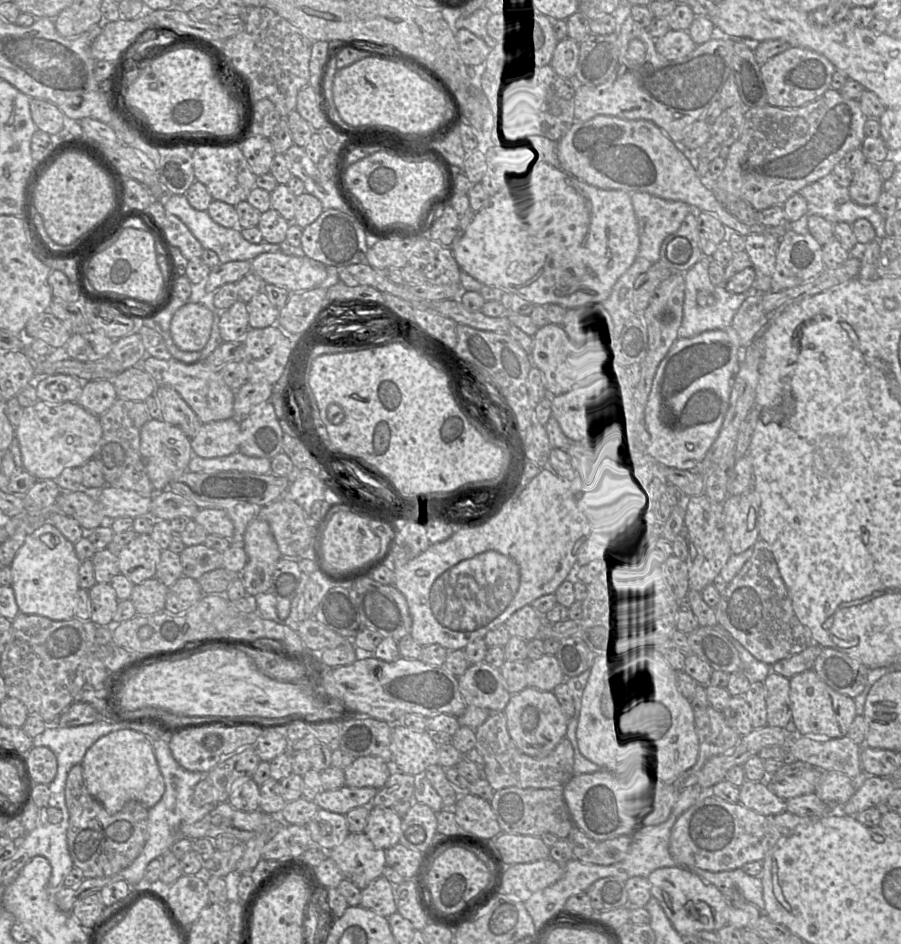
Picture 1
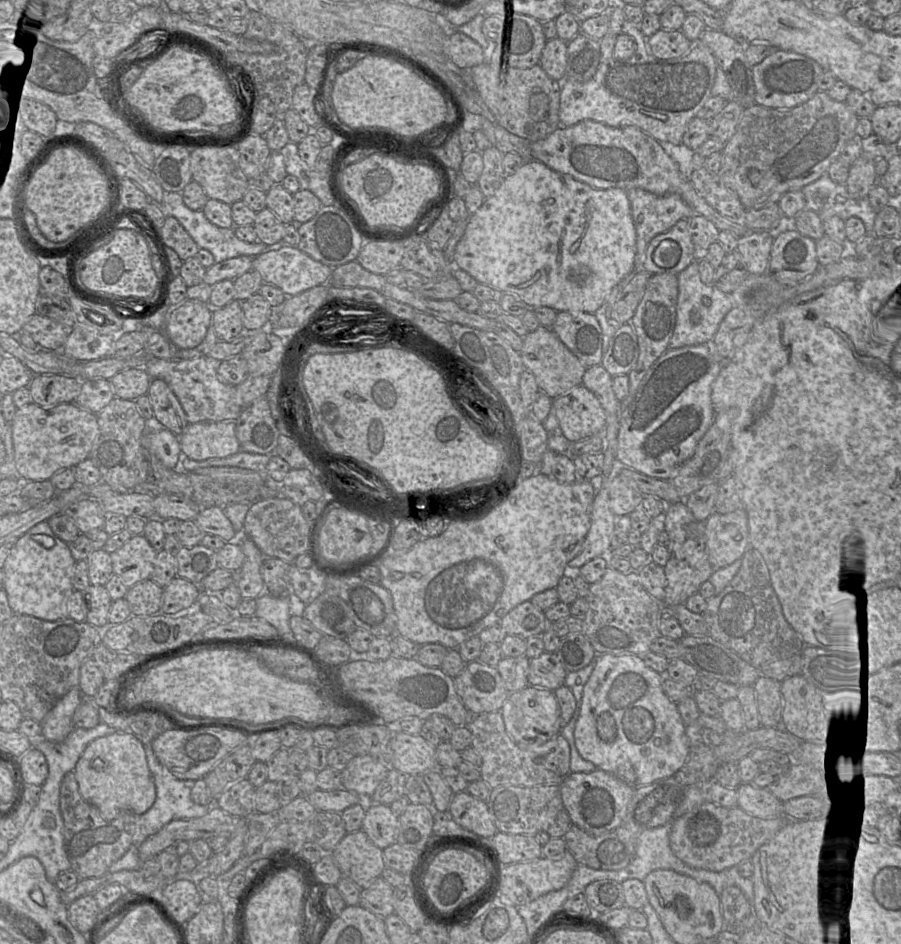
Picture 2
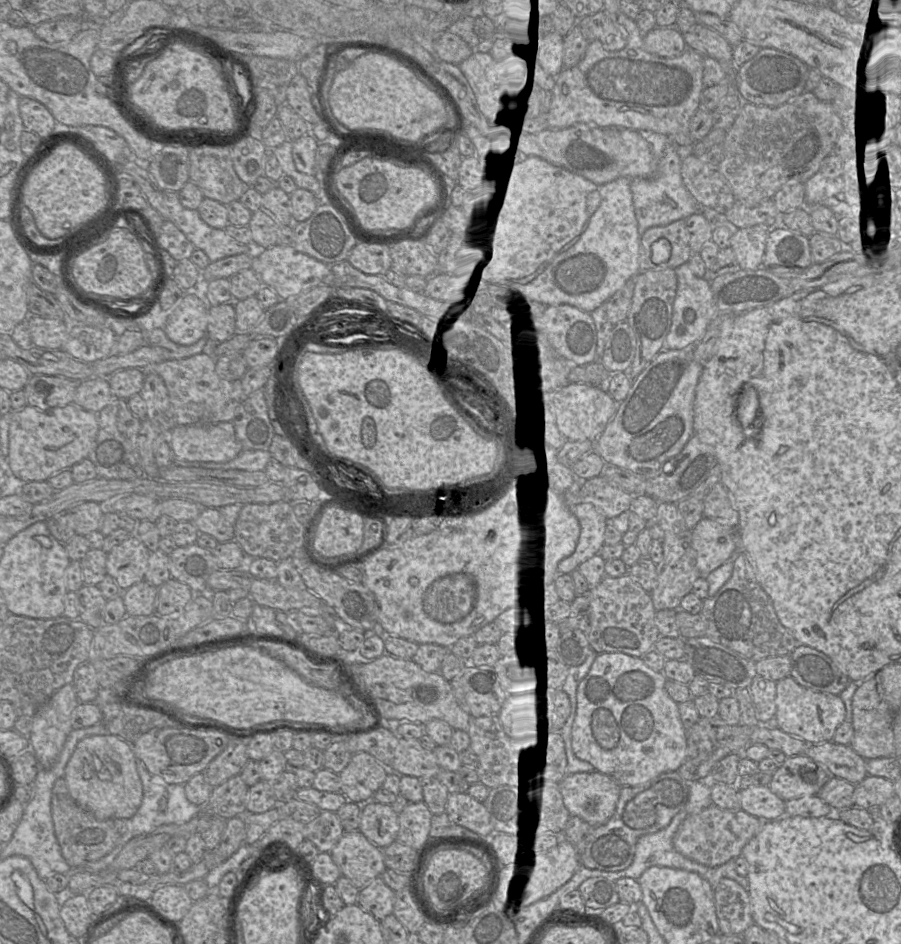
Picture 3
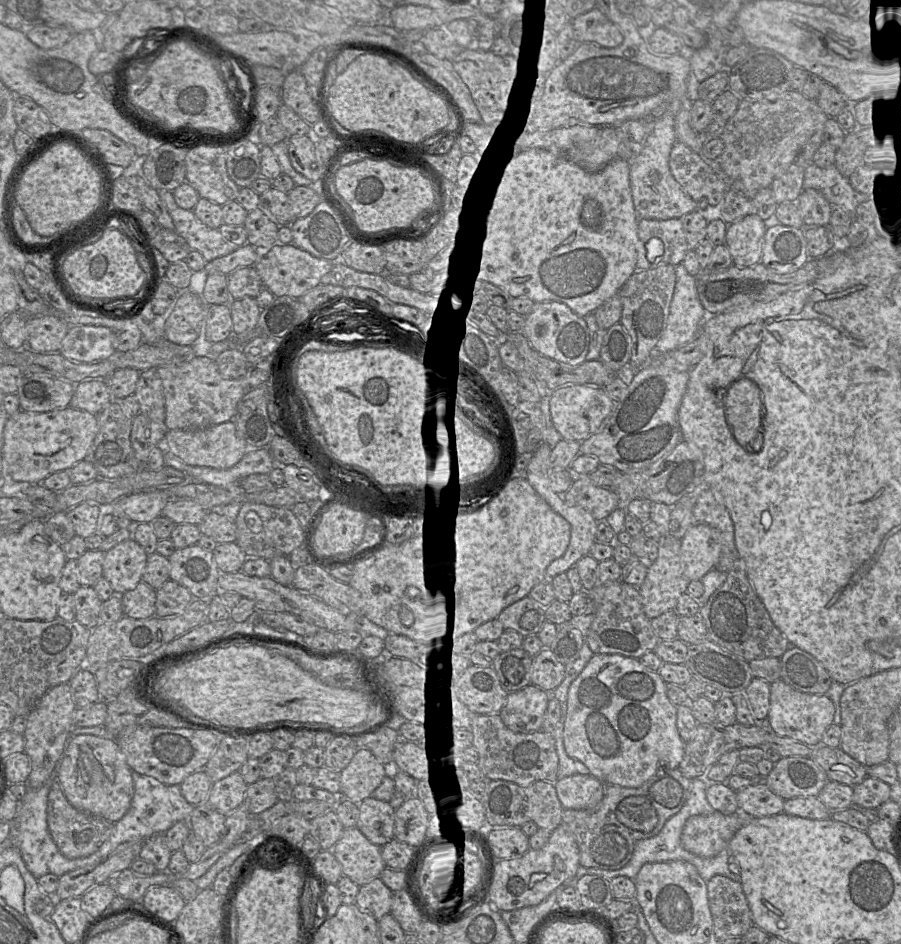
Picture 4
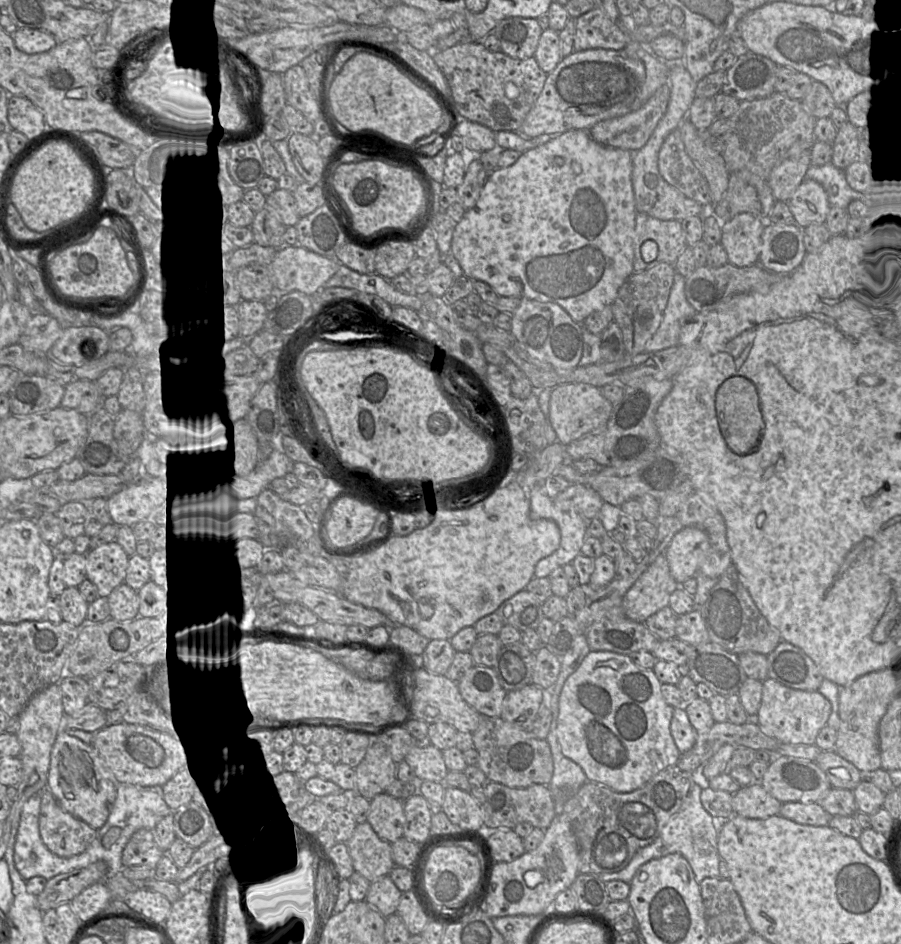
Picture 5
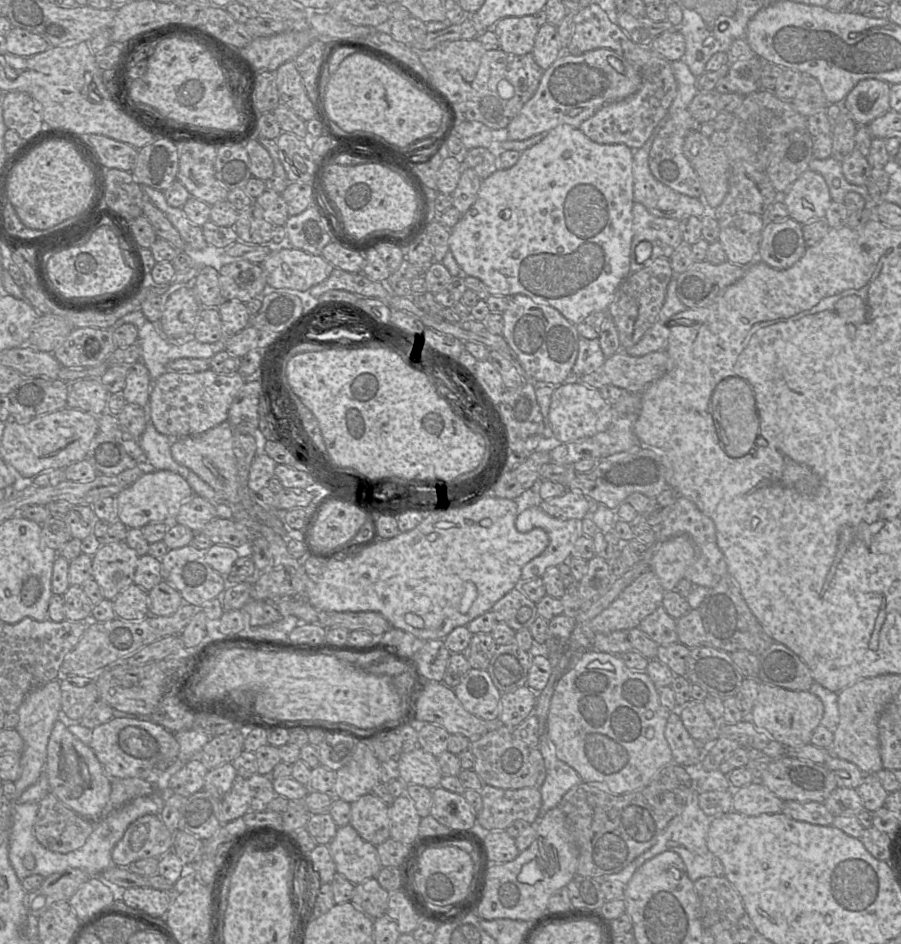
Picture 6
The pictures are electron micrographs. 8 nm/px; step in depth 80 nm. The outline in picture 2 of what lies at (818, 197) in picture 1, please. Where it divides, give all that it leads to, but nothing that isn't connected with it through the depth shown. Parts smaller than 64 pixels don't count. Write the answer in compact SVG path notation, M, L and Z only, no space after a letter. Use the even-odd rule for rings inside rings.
M827 172L816 181L804 186L801 191L803 191L806 199L806 208L815 211L822 220L826 220L833 216L840 217L844 221L851 217L857 217L863 221L867 232L873 232L877 213L873 209L868 198L851 198L846 185L835 182Z

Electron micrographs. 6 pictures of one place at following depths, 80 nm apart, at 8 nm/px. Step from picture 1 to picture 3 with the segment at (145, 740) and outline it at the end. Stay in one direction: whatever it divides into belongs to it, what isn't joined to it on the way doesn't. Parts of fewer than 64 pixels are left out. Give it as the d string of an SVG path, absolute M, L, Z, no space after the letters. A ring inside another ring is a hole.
M114 735L90 736L77 744L63 778L73 800L96 819L129 819L135 815L143 799L137 764L132 745L127 741Z

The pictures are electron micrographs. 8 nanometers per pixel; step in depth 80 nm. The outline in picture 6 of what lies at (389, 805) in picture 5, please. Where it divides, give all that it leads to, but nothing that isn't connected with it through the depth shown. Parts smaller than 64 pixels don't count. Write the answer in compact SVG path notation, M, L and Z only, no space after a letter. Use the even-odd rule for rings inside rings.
M371 793L350 804L350 822L366 842L378 846L390 838L389 807Z

